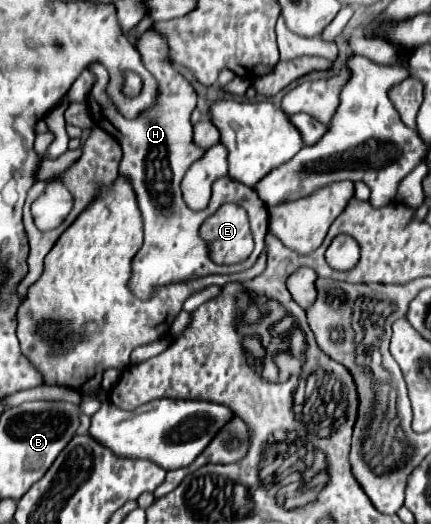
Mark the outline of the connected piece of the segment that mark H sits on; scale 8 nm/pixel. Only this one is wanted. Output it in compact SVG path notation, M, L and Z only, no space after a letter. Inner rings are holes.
M150 27L138 41L136 49L142 57L144 67L156 77L158 81L158 95L156 95L156 107L146 109L134 119L126 119L118 113L118 109L108 101L106 97L107 84L109 82L109 73L99 62L93 62L90 65L90 71L94 73L96 81L88 93L88 107L94 117L94 123L102 129L106 129L114 139L118 139L124 157L120 161L120 175L130 177L138 207L144 219L144 245L132 259L132 275L128 281L128 289L132 295L140 301L148 301L154 297L154 291L172 285L172 283L184 283L192 281L196 277L204 277L210 273L236 273L244 271L254 265L258 259L262 247L264 247L264 237L268 233L268 209L260 201L254 189L232 181L230 177L220 177L214 183L212 199L206 209L194 211L190 209L184 199L182 199L182 189L180 181L186 175L188 167L192 165L194 159L198 159L204 149L198 149L192 141L192 123L190 115L196 107L196 91L190 85L182 73L178 73L170 61L170 47L168 39L158 33L154 27ZM224 203L236 203L248 211L250 219L250 229L254 235L254 251L248 259L236 263L236 265L216 265L210 255L206 243L198 237L200 225L214 215Z

